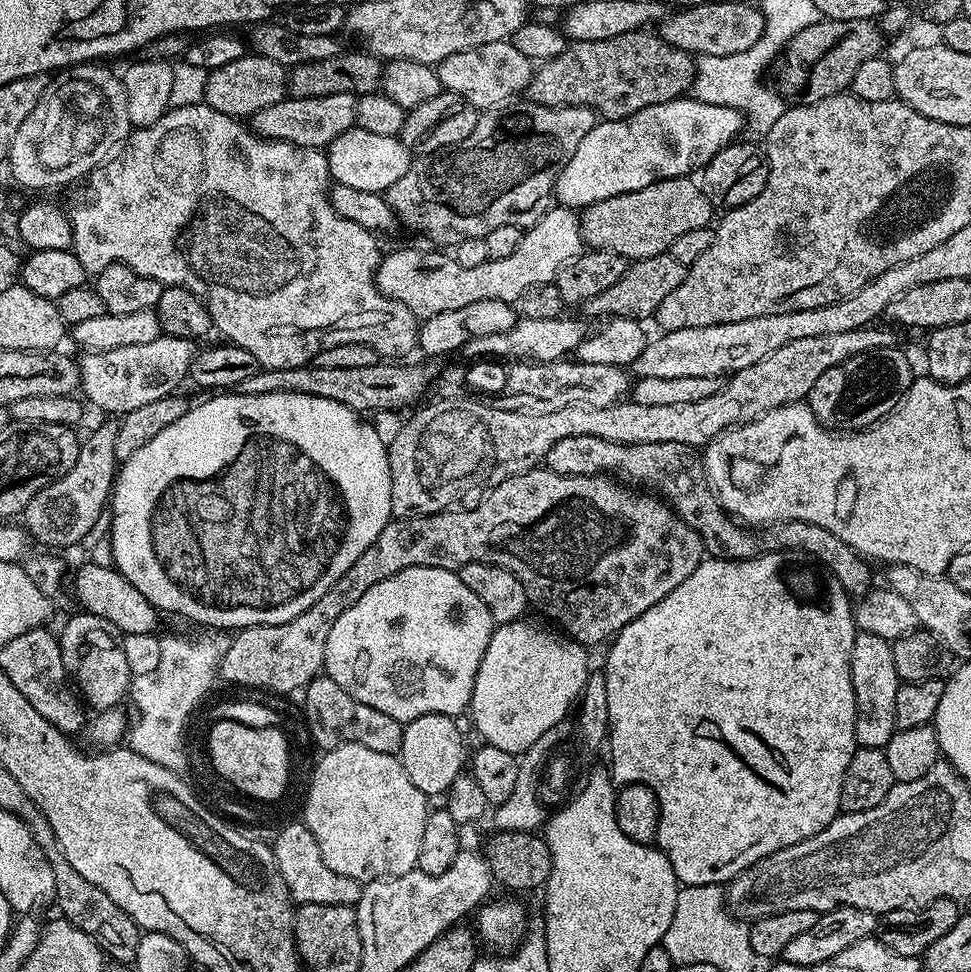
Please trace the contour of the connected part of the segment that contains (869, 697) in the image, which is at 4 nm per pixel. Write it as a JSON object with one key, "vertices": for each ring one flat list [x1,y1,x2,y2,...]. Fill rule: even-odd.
{"vertices":[[857,631,854,638,854,650,850,650,850,678,854,686,856,699,856,743,862,748,888,747,890,738,897,732,894,718,894,698,902,683,898,670,894,670,894,654,892,644,886,638,878,638,878,634]]}

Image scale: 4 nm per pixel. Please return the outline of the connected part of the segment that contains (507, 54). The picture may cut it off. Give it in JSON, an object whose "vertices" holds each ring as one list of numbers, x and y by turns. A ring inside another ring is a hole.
{"vertices":[[511,40,490,42,481,48,462,50,458,54,450,54,440,64,435,65,443,91,453,92,466,102,470,102,477,110,496,110,507,102,511,96,525,91,532,80,534,62,526,58,514,47]]}

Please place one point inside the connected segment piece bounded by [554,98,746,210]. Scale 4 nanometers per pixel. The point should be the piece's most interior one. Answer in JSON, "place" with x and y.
{"place":[664,141]}

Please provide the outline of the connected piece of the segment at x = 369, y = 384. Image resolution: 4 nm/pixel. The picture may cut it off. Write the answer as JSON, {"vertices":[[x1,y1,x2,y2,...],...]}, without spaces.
{"vertices":[[315,362,303,364,297,368,265,368,254,374,254,378,246,378,246,382,238,382,235,391,246,394,274,394,275,392,293,392,294,394,310,394,314,398,330,398,330,402,342,402,350,410,361,414,376,412,379,408,404,408,415,400,425,399,424,391,432,384,432,368,428,364,408,364,412,362,378,362,374,366,358,366,340,369,330,366,318,366]]}

